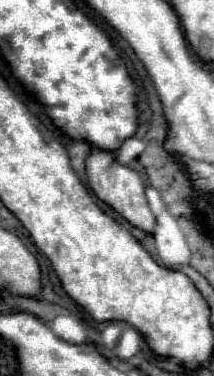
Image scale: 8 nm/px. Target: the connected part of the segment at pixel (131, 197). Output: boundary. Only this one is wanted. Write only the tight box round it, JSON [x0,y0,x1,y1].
[86,148,154,234]

